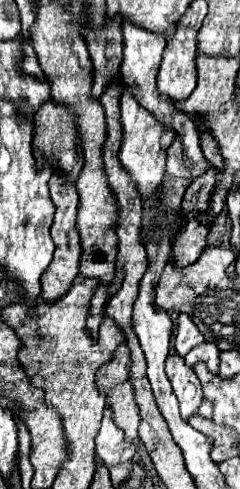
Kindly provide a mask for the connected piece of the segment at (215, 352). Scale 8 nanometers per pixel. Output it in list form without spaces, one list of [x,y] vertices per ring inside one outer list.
[[[205,341],[185,355],[185,363],[189,367],[193,367],[197,361],[203,361],[211,373],[217,373],[217,369],[219,369],[219,349],[217,349],[217,345]]]

